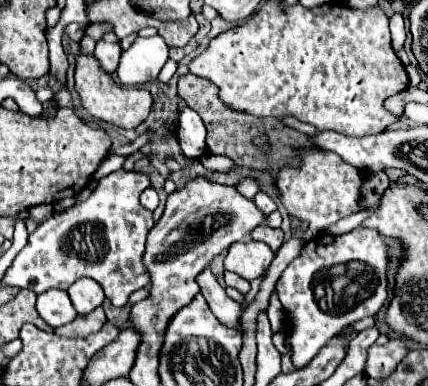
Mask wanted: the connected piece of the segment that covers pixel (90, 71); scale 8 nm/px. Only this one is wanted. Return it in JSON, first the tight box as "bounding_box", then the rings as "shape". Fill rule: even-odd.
{"bounding_box":[76,55,152,129],"shape":[[[78,55],[76,57],[76,91],[80,95],[82,107],[96,119],[112,123],[122,129],[136,129],[140,123],[146,121],[146,117],[152,111],[152,95],[144,89],[134,87],[120,87],[116,85],[110,75],[100,69],[94,55]]]}

